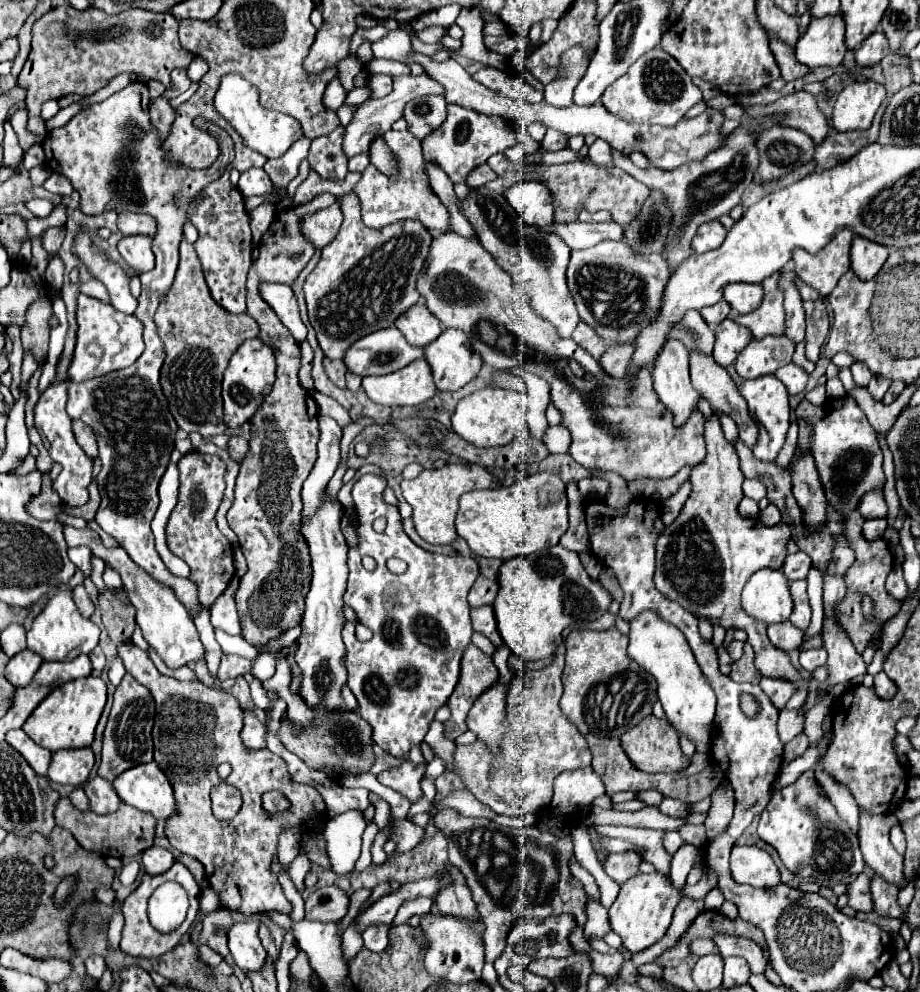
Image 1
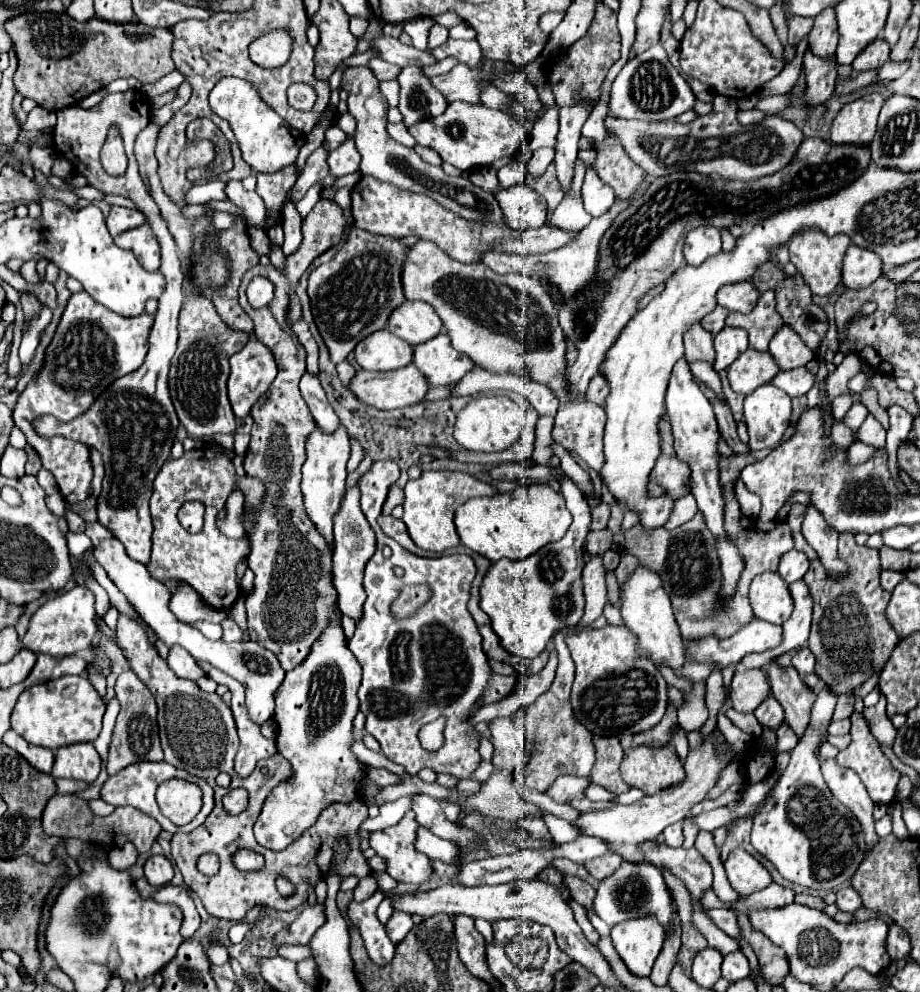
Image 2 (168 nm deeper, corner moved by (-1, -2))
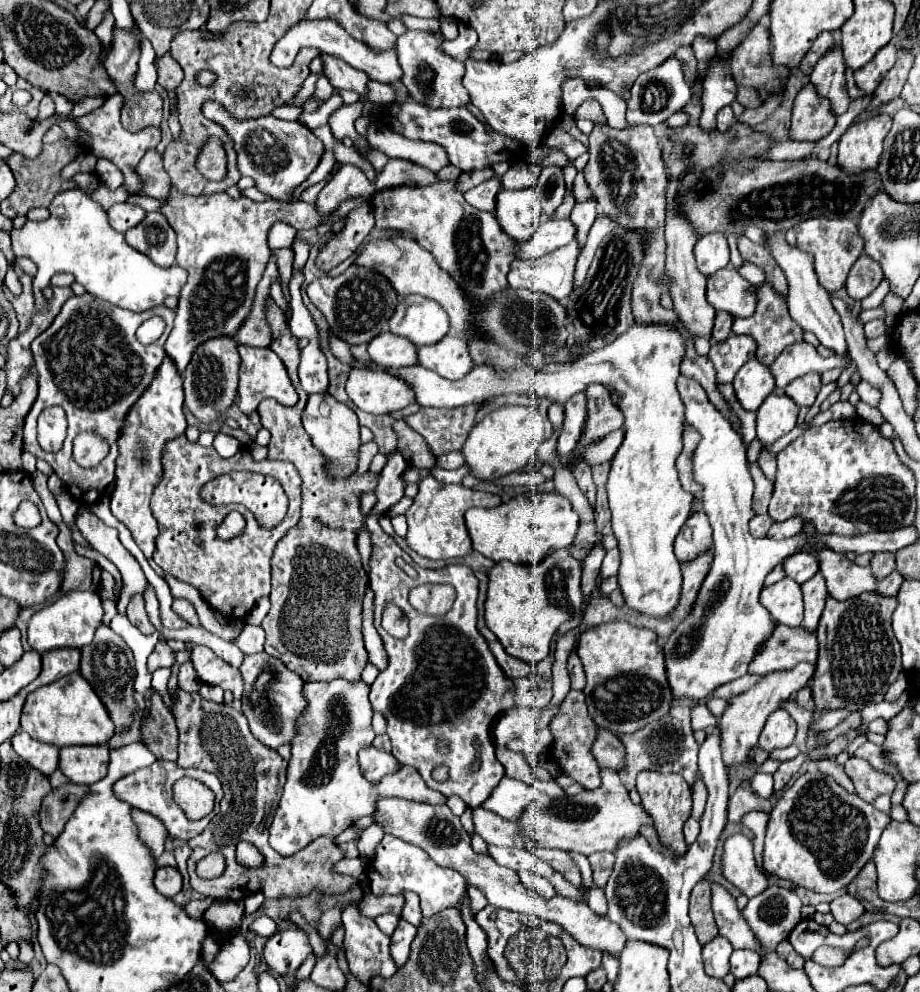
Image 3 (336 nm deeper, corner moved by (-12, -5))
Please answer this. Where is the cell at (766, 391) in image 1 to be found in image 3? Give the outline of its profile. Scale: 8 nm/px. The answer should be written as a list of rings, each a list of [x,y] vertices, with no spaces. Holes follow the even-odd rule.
[[[770,394],[756,412],[756,432],[762,444],[774,444],[788,434],[798,420],[798,404],[784,394]]]

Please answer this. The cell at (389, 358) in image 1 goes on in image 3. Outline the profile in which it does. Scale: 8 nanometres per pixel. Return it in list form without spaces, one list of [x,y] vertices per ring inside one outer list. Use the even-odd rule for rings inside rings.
[[[382,332],[368,344],[368,354],[376,366],[382,368],[406,368],[418,364],[418,350],[408,338],[400,338],[392,332]]]

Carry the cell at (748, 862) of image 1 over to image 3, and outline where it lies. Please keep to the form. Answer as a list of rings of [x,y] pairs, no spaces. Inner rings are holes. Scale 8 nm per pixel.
[[[732,834],[724,842],[724,876],[748,898],[754,898],[768,888],[768,878],[756,866],[752,854],[752,840],[744,834]]]

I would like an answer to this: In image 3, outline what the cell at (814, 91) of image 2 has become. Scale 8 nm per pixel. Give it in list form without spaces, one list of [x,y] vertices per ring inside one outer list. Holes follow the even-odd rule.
[[[806,84],[792,108],[792,140],[820,140],[836,126],[836,114],[832,112],[830,100],[816,92],[816,86]]]

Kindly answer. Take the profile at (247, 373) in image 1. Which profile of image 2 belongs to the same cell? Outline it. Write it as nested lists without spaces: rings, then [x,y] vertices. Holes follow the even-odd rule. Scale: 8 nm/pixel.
[[[251,339],[229,363],[229,401],[235,417],[245,417],[277,377],[277,363],[273,353],[257,339]]]

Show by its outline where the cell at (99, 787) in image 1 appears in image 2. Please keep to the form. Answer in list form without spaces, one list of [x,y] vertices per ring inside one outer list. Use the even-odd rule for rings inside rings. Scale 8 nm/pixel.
[[[55,779],[55,785],[57,785],[57,793],[79,793],[87,787],[81,781],[69,781],[69,779]]]

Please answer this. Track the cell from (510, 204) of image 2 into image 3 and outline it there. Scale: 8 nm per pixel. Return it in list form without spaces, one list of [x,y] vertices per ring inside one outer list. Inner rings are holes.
[[[500,190],[496,196],[496,218],[508,236],[518,242],[528,240],[542,222],[542,206],[536,190]]]

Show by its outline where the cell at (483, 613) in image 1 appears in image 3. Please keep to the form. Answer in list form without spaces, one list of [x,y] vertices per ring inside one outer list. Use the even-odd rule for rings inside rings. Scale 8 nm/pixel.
[[[496,640],[496,642],[490,642],[490,650],[492,650],[492,654],[496,656],[500,668],[504,670],[504,674],[506,674],[508,678],[520,678],[520,676],[526,676],[526,674],[530,672],[530,666],[528,666],[526,662],[520,662],[520,660],[516,660],[516,658],[512,658],[498,640]]]

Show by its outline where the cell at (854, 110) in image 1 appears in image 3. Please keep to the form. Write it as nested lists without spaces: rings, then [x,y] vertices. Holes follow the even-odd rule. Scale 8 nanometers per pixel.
[[[876,114],[868,120],[854,122],[838,142],[838,164],[848,170],[848,174],[856,174],[856,170],[874,170],[878,166],[882,154],[882,140],[892,126],[892,118],[888,114]]]

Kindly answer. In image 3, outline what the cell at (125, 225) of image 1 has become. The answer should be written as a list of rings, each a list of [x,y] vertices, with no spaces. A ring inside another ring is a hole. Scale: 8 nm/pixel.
[[[114,204],[110,210],[108,210],[108,218],[110,218],[110,224],[116,232],[124,234],[128,232],[130,228],[138,226],[142,220],[144,220],[146,212],[140,208],[140,206],[132,206],[132,204]]]

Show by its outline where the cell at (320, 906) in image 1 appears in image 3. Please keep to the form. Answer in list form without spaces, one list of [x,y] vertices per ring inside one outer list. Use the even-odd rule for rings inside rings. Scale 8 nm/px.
[[[302,928],[282,930],[268,938],[264,960],[276,974],[294,974],[310,952],[308,934]]]

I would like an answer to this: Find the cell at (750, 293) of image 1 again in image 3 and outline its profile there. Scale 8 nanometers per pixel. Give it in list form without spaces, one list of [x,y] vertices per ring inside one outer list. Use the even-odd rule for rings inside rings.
[[[734,266],[722,268],[708,278],[708,302],[732,316],[752,316],[756,310],[756,286],[744,280]]]

